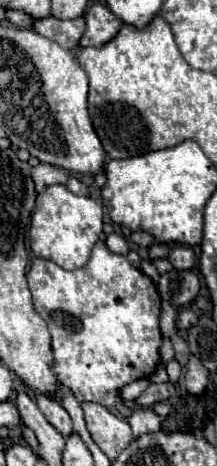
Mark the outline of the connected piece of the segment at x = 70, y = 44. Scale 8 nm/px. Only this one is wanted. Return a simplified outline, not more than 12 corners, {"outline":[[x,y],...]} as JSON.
{"outline":[[85,19],[37,21],[33,29],[63,49],[75,49]]}

